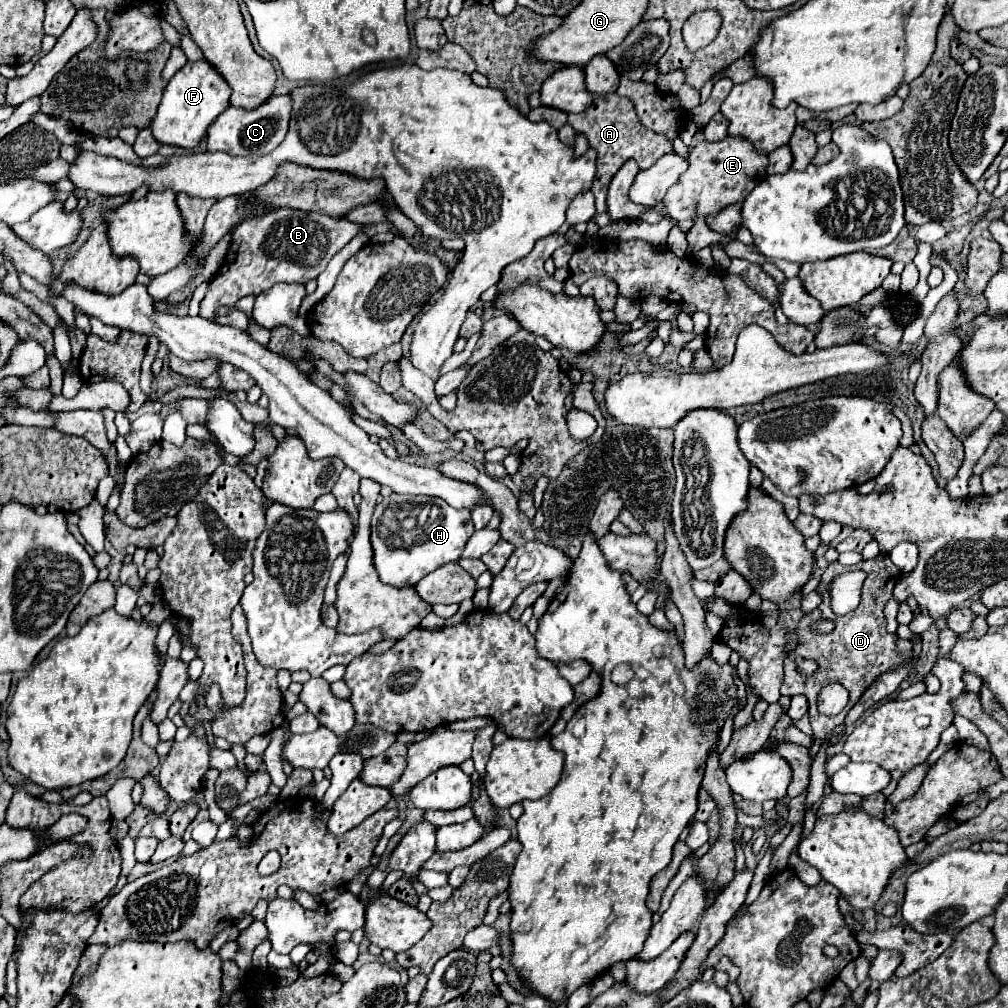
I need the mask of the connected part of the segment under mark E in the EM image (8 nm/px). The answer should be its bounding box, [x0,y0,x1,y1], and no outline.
[663,136,767,222]

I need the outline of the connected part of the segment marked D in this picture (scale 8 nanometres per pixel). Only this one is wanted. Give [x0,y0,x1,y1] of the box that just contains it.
[781,554,907,740]

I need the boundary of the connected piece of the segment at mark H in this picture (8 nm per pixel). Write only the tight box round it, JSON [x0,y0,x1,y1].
[371,494,475,588]

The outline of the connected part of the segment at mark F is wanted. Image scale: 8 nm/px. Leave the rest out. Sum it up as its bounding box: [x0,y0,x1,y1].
[151,62,231,150]

